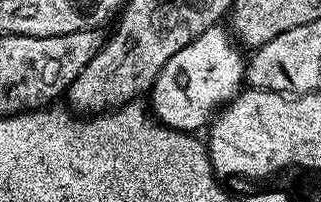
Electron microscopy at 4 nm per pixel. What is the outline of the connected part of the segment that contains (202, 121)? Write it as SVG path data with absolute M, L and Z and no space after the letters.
M216 26L205 30L205 34L185 46L185 50L177 53L159 71L158 78L151 85L149 99L150 107L160 123L195 134L200 131L198 128L206 129L216 113L235 99L245 80L245 60L239 57L235 49L236 41L224 28Z

